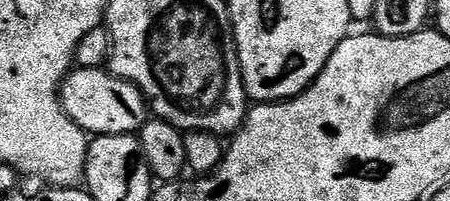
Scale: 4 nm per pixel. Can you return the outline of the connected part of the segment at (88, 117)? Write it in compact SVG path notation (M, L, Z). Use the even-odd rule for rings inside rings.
M77 67L65 76L59 92L61 107L79 125L81 130L90 136L99 135L137 135L142 125L151 118L151 107L145 95L134 83L128 83L126 79L119 79L116 75L100 67Z

